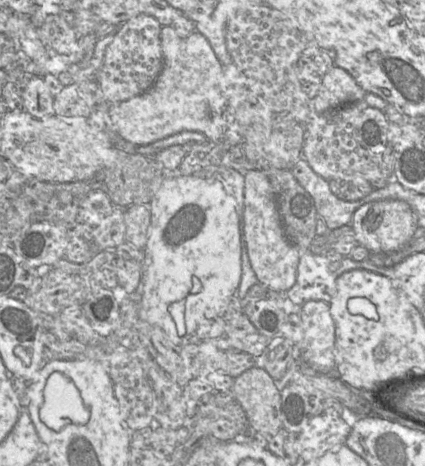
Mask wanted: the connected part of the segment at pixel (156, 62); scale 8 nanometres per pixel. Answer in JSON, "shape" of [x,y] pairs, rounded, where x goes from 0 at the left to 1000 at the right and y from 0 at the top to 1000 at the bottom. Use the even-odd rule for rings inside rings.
{"shape":[[[327,30],[292,47],[266,73],[233,152],[231,180],[247,217],[287,219],[341,200],[381,148],[379,52],[358,34]]]}

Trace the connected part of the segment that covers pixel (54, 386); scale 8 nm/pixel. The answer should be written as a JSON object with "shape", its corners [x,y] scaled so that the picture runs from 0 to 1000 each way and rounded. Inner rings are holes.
{"shape":[[[125,798],[111,813],[94,897],[125,925],[144,925],[160,910],[195,912],[209,903],[212,884],[188,839],[144,798]]]}

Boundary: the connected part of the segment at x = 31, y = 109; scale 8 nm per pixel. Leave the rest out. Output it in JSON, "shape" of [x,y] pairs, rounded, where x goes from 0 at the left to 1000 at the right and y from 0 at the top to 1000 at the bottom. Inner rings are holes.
{"shape":[[[80,161],[59,172],[54,234],[80,253],[127,245],[127,206],[120,204],[99,163]]]}

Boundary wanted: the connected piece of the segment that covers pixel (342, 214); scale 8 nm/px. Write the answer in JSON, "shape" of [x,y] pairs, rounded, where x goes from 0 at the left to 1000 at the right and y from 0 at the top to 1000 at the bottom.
{"shape":[[[706,339],[685,363],[706,397],[734,421],[741,446],[774,494],[824,483],[833,455],[856,438],[842,431],[809,431],[779,410],[772,388],[744,373],[715,339]]]}

